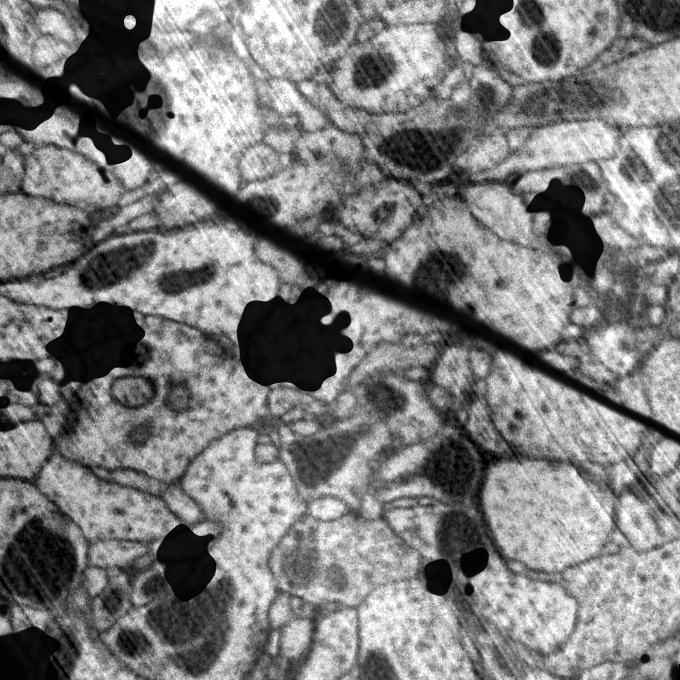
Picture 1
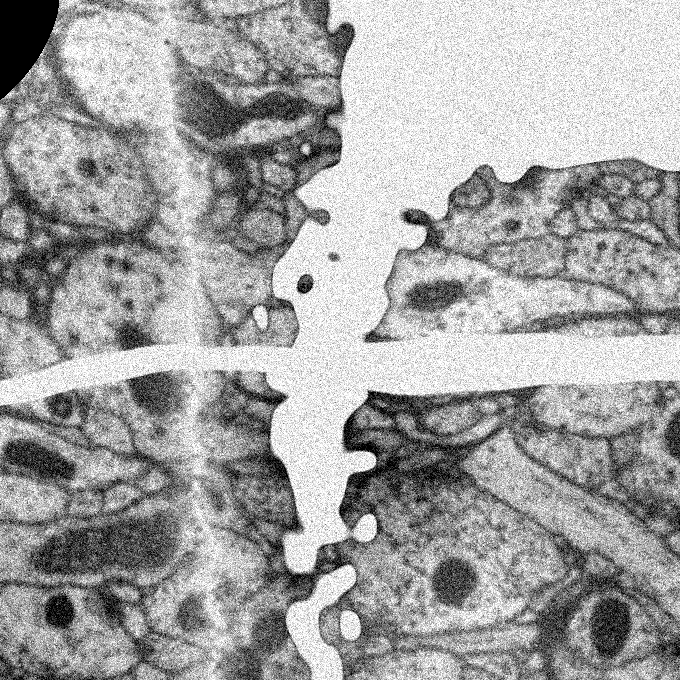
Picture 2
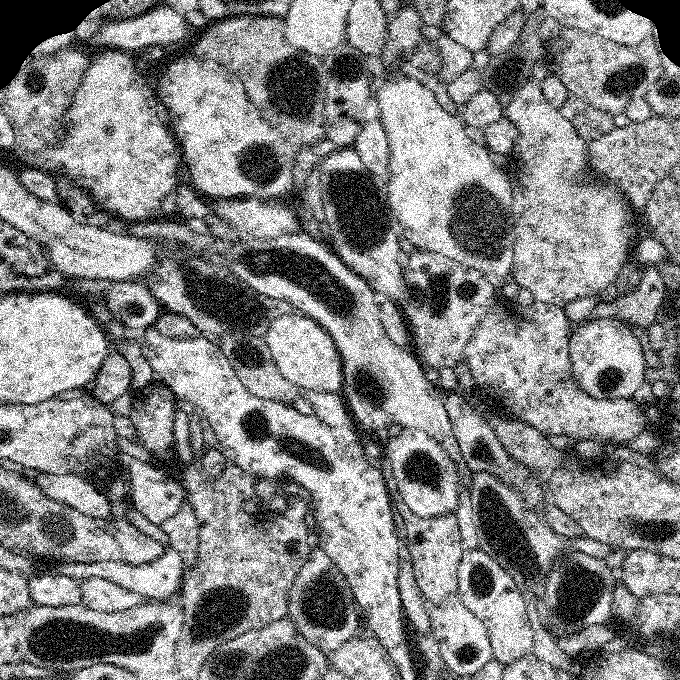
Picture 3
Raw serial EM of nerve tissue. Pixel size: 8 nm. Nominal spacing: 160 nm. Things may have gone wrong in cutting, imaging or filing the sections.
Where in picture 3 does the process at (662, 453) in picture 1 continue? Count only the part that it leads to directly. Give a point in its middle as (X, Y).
(78, 252)

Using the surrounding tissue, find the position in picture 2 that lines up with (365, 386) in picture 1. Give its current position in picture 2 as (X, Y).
(278, 203)

